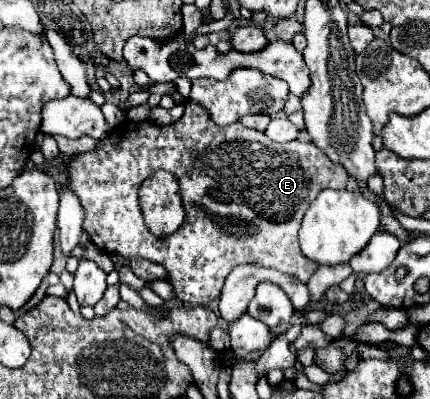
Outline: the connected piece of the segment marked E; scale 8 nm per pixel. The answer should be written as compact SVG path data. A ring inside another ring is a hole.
M193 100L185 102L185 114L173 124L159 126L149 120L125 120L113 128L107 138L99 140L95 150L71 154L63 160L67 160L67 188L79 198L85 210L83 228L93 244L103 252L117 252L125 258L141 256L163 264L169 272L167 280L173 284L177 298L203 306L221 294L221 286L227 274L241 264L273 268L283 274L291 274L301 282L307 282L319 264L301 252L297 238L301 218L311 200L317 198L323 188L345 188L345 182L349 178L345 168L341 164L333 164L311 140L275 144L273 140L267 140L263 132L249 130L239 122L217 126L211 120L207 108ZM157 168L169 170L179 178L183 206L187 212L183 228L163 240L157 240L151 236L151 232L147 232L137 200L141 182Z

